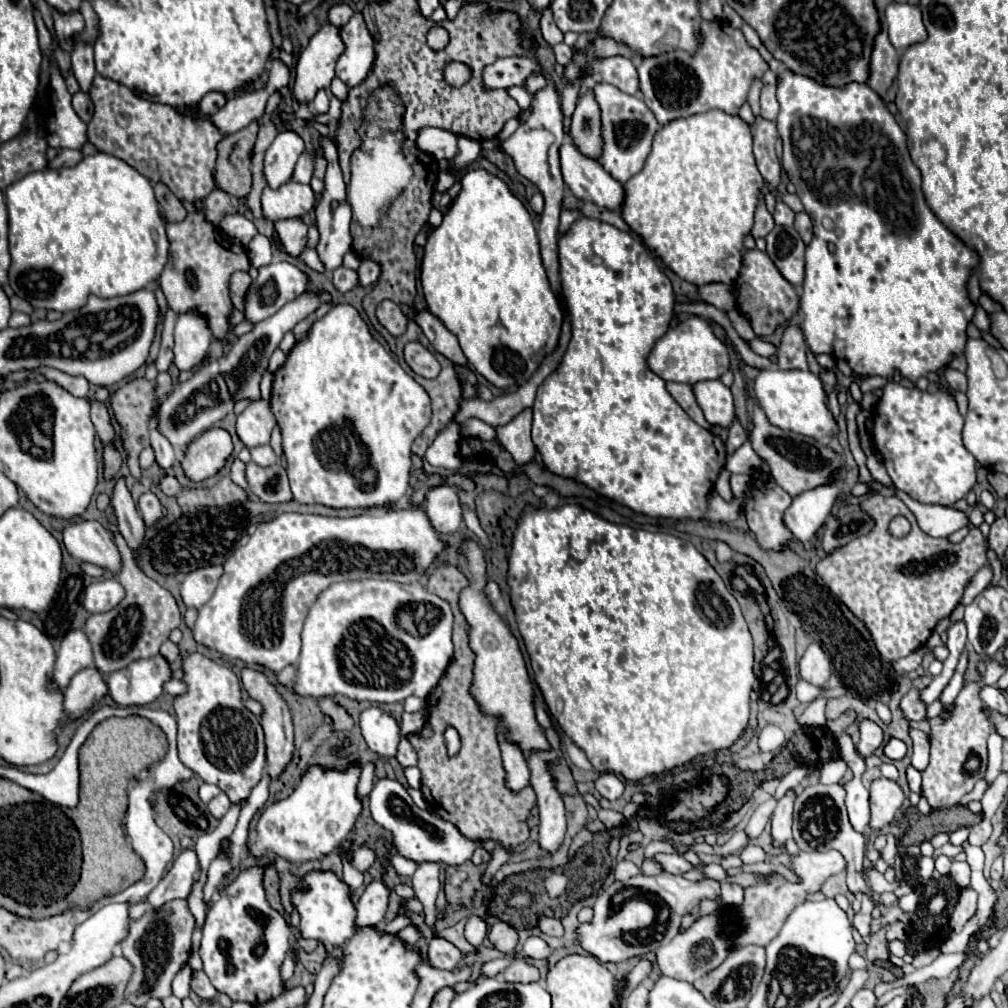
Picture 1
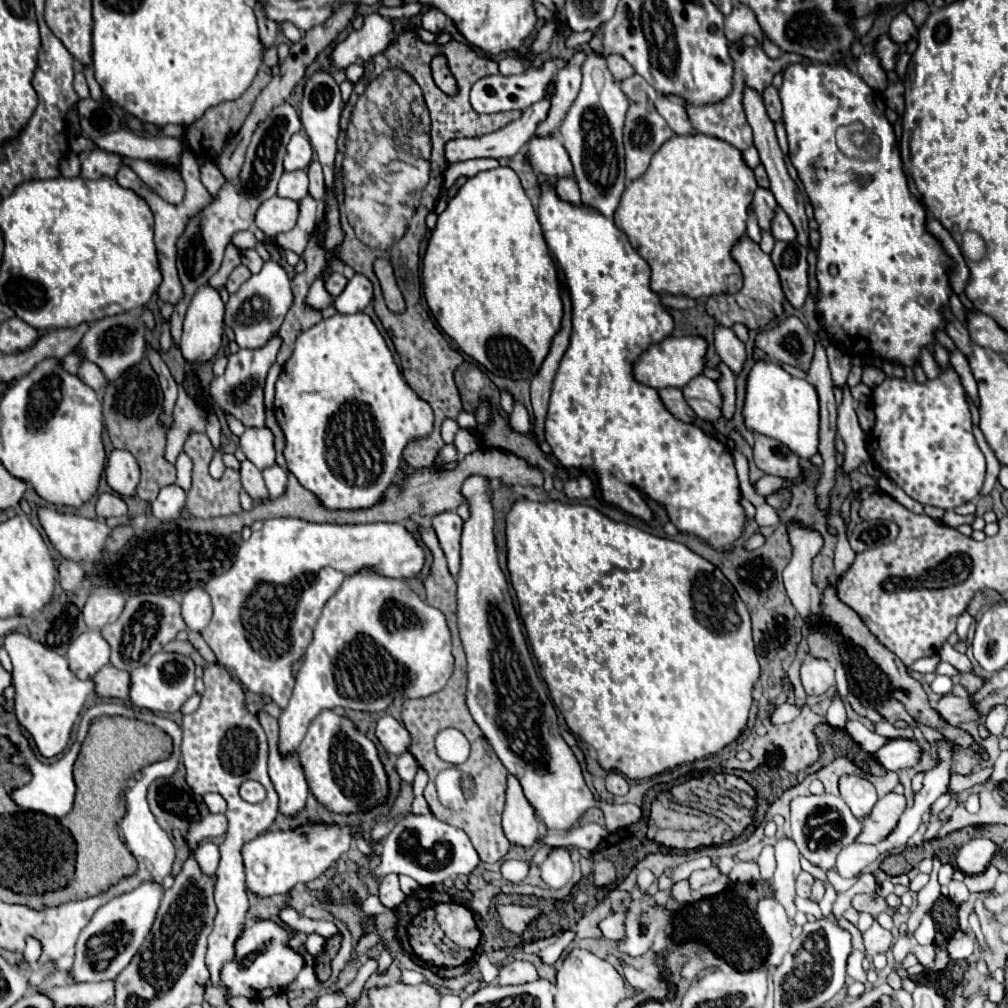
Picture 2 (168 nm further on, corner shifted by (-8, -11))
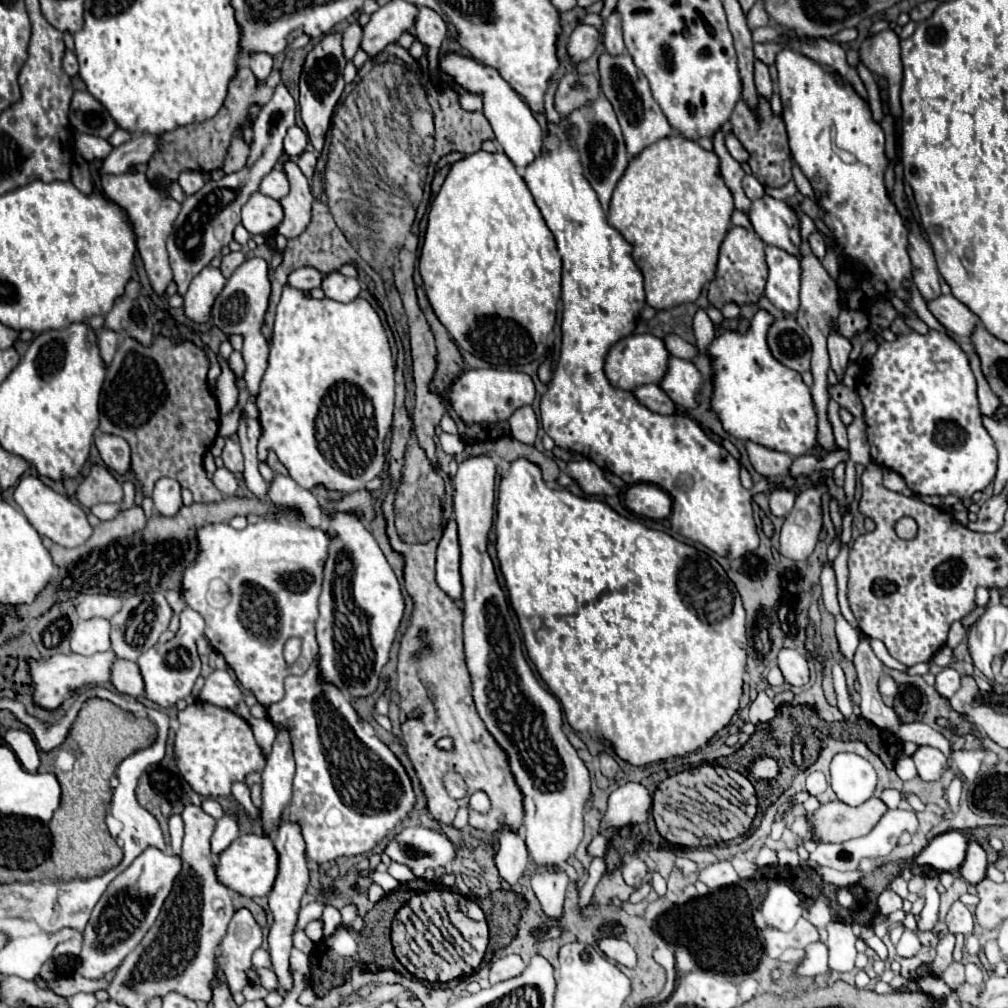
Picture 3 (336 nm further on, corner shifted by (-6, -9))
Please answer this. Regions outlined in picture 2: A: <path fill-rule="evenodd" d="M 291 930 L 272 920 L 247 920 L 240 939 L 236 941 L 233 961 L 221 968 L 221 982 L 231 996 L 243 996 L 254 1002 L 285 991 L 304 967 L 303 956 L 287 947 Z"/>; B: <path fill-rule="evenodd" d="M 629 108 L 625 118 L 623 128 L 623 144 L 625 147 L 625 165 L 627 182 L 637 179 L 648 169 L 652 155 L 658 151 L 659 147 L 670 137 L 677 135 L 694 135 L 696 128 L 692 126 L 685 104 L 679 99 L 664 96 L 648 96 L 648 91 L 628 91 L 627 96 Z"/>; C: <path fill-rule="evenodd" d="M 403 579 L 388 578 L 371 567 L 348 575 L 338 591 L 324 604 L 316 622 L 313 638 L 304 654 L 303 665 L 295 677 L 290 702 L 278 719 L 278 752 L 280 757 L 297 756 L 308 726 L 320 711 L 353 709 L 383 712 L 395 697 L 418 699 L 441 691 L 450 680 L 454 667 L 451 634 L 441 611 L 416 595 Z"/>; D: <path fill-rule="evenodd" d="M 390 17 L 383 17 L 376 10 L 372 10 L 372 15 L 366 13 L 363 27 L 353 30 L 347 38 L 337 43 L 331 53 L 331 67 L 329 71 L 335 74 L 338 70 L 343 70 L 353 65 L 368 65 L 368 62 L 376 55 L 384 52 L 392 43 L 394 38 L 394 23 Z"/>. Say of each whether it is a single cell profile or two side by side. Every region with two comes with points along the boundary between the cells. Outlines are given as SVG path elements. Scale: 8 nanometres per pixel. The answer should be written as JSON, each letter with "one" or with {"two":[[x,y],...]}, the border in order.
{"A":"one","B":{"two":[[654,99],[655,109],[675,133]]},"C":"one","D":"one"}

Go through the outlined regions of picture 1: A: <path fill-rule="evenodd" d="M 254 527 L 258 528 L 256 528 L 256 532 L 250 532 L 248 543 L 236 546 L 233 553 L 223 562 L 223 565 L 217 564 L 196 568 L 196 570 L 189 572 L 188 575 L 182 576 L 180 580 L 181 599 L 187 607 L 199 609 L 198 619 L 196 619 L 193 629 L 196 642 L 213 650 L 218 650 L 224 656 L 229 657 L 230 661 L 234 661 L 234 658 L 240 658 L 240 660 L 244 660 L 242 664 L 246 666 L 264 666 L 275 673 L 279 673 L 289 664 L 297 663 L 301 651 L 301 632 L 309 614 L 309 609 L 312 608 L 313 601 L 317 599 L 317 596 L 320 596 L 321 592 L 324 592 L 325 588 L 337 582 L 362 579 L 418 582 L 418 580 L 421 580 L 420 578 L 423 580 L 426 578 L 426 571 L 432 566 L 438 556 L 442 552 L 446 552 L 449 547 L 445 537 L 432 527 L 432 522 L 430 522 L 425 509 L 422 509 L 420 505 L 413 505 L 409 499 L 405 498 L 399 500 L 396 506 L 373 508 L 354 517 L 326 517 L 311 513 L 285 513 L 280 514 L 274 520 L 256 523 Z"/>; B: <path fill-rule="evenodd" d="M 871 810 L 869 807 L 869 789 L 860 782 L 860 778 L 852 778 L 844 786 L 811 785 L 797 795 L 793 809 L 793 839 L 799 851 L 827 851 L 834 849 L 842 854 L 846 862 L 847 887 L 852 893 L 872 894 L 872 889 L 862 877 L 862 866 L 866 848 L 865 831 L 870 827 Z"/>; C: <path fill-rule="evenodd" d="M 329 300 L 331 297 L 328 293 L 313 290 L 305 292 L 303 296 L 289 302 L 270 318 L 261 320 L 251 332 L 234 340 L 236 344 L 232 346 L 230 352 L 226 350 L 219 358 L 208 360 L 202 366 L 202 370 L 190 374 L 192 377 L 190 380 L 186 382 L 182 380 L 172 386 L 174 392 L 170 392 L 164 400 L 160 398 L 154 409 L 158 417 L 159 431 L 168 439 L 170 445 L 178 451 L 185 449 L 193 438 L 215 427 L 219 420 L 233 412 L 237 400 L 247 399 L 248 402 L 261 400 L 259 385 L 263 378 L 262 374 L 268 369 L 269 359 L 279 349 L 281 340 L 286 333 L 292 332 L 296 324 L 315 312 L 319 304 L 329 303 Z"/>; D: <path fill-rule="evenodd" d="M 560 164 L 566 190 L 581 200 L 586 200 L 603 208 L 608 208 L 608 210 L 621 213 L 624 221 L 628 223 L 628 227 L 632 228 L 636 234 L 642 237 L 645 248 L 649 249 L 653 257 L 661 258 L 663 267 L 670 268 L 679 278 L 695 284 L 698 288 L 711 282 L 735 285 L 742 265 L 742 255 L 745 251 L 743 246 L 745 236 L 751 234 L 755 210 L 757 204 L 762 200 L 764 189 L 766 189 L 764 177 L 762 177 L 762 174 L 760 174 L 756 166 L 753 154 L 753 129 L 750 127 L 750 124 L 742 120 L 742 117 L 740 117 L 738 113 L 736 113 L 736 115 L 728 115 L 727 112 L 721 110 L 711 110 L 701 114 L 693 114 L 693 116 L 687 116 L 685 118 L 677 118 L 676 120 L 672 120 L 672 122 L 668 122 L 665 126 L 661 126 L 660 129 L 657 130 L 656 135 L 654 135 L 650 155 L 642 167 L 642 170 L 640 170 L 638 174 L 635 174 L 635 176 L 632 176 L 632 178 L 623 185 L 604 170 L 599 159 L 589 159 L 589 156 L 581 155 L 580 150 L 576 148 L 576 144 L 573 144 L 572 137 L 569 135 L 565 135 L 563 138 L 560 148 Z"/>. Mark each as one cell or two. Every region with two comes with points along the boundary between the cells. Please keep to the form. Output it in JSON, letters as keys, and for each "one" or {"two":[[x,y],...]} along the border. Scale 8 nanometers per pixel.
{"A":{"two":[[223,565],[223,571],[210,599],[198,608]]},"B":{"two":[[844,786],[844,804],[849,823],[856,831],[862,834]]},"C":"one","D":{"two":[[623,184],[624,197],[621,212]]}}

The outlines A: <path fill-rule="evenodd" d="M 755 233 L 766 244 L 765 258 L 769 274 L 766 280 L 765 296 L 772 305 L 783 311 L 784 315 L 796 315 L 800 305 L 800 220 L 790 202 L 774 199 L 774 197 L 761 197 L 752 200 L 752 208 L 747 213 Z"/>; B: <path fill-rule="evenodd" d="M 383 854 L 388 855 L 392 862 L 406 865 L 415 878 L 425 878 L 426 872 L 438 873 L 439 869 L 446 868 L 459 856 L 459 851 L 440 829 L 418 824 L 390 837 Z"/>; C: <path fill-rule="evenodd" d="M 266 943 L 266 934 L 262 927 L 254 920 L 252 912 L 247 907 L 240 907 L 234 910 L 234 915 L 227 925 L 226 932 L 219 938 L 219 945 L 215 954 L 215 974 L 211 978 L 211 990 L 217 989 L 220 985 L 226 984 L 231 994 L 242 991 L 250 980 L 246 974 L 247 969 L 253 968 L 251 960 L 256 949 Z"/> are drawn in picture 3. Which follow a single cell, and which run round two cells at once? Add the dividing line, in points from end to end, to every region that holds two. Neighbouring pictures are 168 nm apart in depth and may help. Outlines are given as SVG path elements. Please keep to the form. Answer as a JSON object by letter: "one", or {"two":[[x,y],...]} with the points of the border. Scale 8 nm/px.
{"A":{"two":[[766,244],[779,246],[798,258]]},"B":"one","C":"one"}

